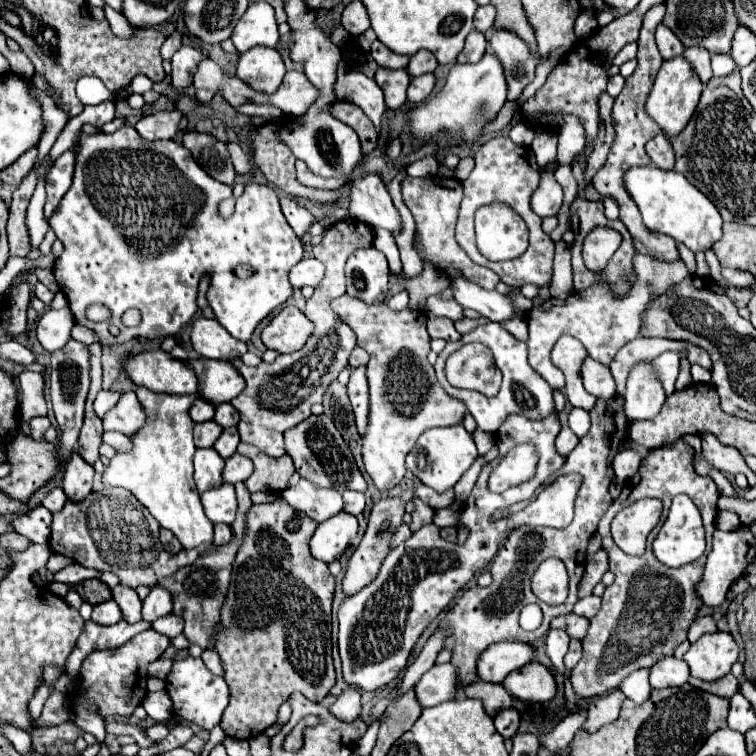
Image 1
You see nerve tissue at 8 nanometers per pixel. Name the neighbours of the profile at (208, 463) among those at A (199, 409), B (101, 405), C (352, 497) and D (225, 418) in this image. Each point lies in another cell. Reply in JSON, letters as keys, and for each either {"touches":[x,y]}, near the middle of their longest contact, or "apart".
{"A":"apart","B":"apart","C":"apart","D":"apart"}

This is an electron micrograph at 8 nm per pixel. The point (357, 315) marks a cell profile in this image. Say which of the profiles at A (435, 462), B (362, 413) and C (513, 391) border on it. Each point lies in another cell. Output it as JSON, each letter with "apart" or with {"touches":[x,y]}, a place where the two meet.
{"A":{"touches":[421,434]},"B":{"touches":[369,401]},"C":{"touches":[446,391]}}

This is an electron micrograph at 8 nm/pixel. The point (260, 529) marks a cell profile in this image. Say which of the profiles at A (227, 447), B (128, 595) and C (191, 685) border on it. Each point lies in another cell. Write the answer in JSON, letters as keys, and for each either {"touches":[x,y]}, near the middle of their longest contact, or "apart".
{"A":"apart","B":"apart","C":{"touches":[228,698]}}

